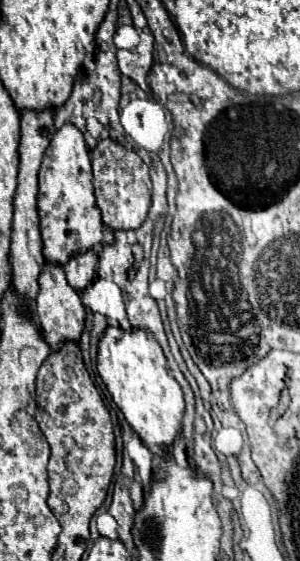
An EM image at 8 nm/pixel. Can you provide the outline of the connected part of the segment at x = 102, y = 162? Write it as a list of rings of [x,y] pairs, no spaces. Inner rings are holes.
[[[101,139],[99,145],[91,151],[93,163],[93,187],[97,205],[103,213],[103,221],[111,225],[111,229],[137,229],[149,211],[151,205],[151,179],[149,167],[145,161],[131,149],[125,149],[121,143],[113,139]]]

